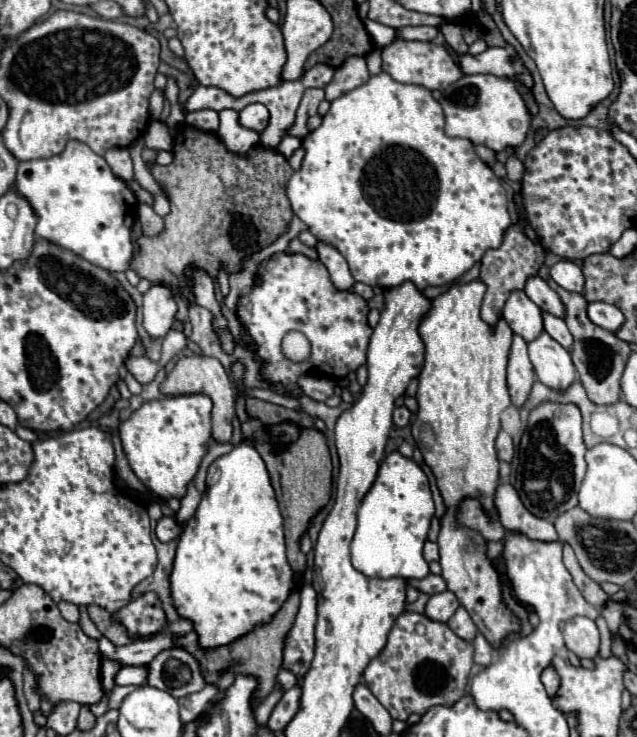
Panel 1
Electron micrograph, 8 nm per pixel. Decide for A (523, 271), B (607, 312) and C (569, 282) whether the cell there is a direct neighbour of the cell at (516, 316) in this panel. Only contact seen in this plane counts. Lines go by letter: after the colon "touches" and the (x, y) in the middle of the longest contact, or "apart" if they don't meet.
A: touches (507, 299)
B: apart
C: apart

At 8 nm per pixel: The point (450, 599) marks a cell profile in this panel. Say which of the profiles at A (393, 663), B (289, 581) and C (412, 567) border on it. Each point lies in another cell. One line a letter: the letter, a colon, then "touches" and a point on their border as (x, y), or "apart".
A: touches (434, 619)
B: apart
C: apart

